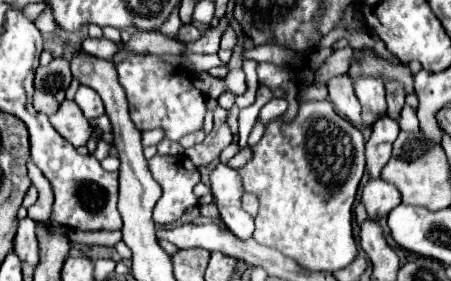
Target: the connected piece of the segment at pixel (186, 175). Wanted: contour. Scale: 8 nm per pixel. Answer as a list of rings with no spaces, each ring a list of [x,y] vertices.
[[[160,154],[148,160],[148,167],[154,180],[162,186],[162,195],[154,207],[154,222],[172,224],[180,220],[182,214],[198,202],[192,192],[200,182],[198,168],[186,156]]]

